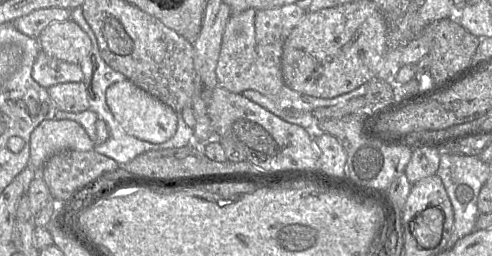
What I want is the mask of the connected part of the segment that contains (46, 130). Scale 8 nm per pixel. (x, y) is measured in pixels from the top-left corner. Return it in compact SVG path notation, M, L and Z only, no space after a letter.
M45 120L30 136L29 164L41 170L54 154L64 150L92 151L95 143L89 138L84 128L75 121Z

